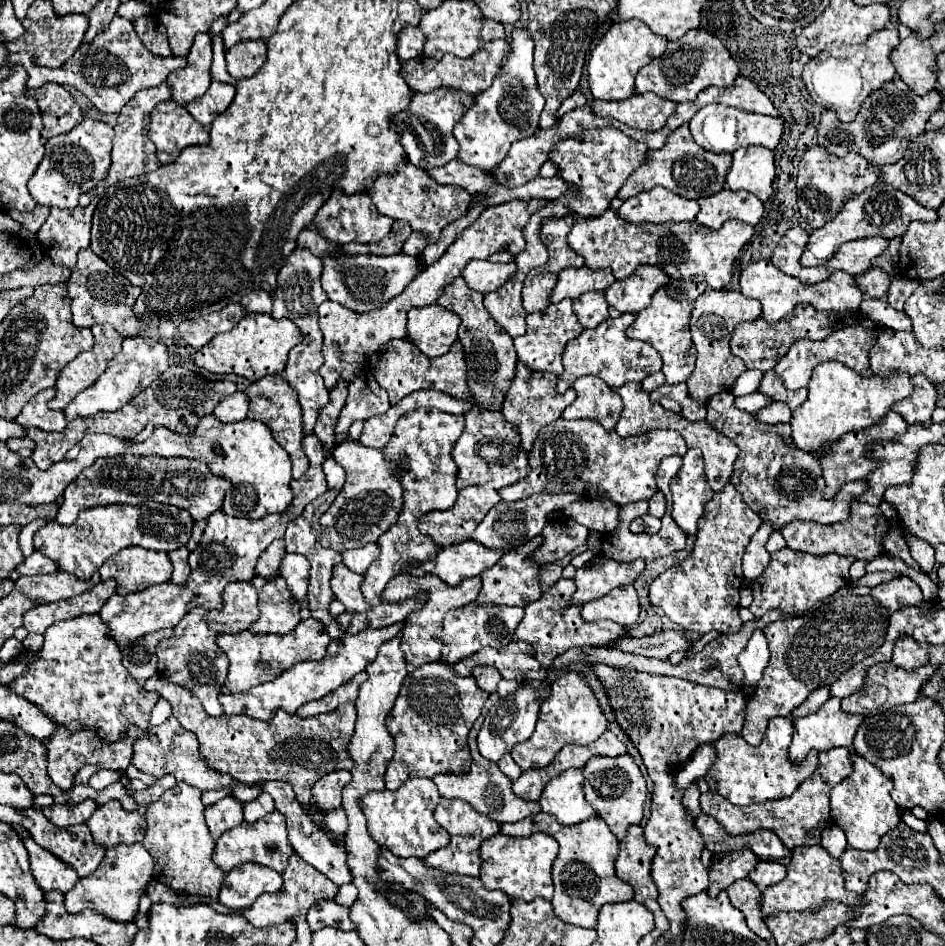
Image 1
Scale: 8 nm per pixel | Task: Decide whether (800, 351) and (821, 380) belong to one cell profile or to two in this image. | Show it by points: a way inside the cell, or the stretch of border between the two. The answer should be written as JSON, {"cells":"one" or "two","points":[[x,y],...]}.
{"cells":"two","points":[[807,388],[814,367],[824,363],[824,361],[840,361],[840,363],[844,363],[844,365],[847,365],[850,369],[861,375]]}

